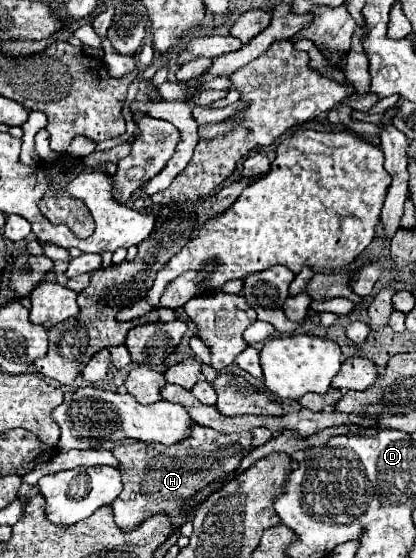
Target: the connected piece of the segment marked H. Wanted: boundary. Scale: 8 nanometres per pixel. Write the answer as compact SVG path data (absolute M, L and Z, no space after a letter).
M193 424L191 436L173 446L163 444L143 444L127 442L117 444L113 456L121 462L119 470L123 476L123 492L111 504L115 522L123 530L133 530L145 518L157 512L167 512L175 516L181 502L197 494L203 486L221 480L227 472L237 470L243 456L251 452L251 432L239 434L219 434L207 426Z

